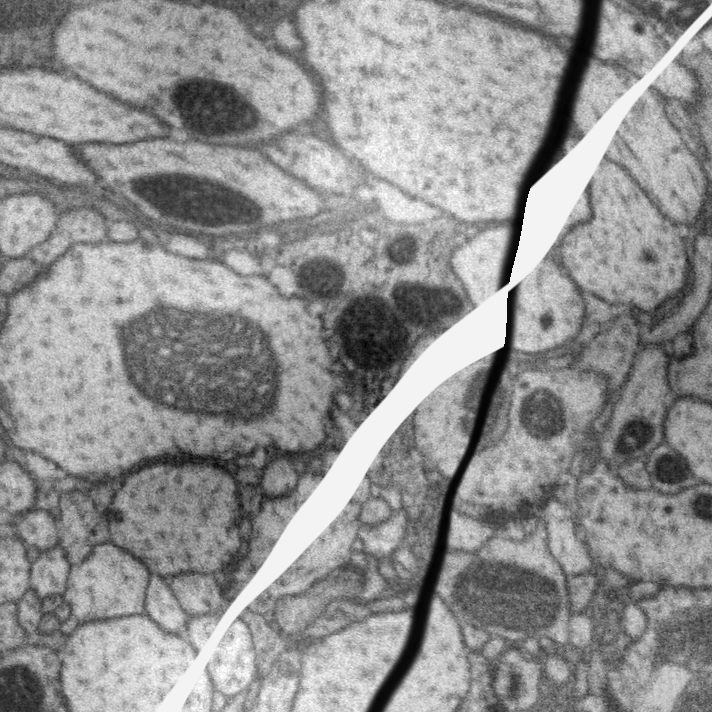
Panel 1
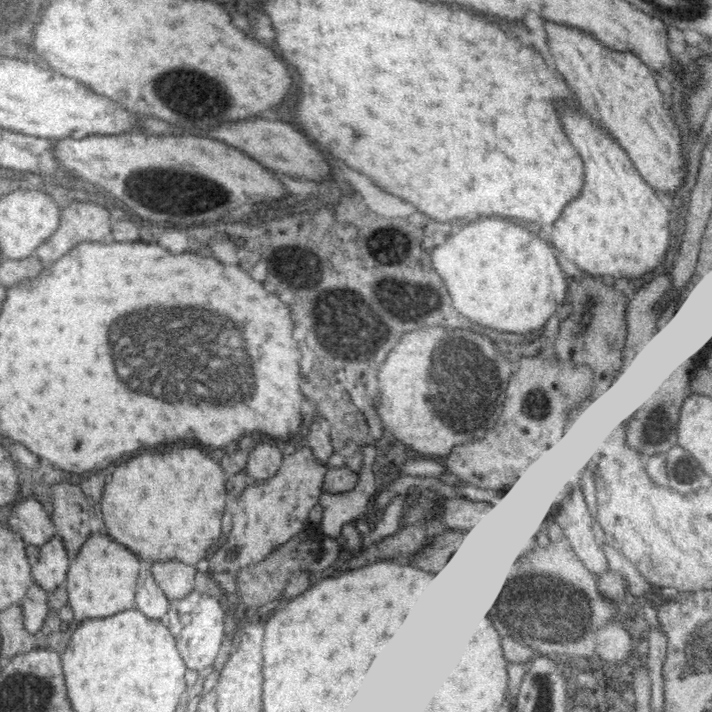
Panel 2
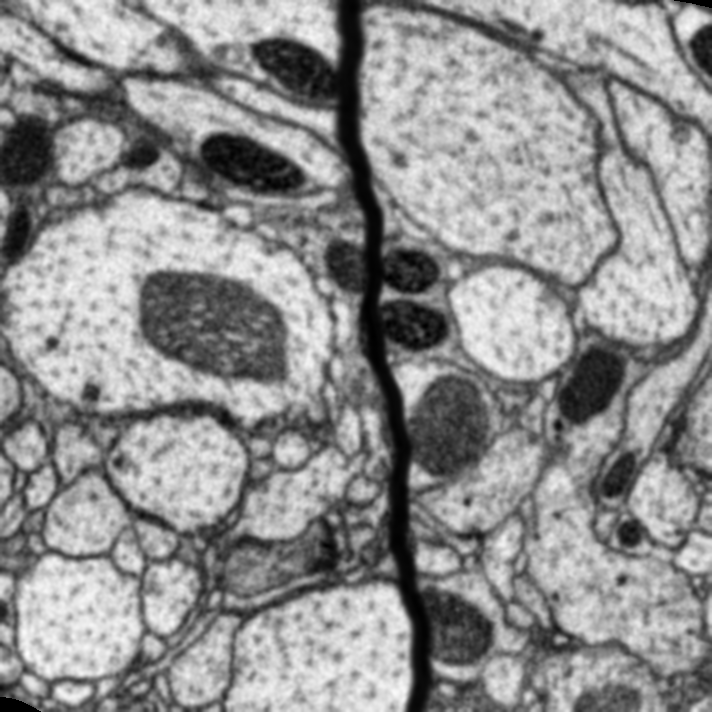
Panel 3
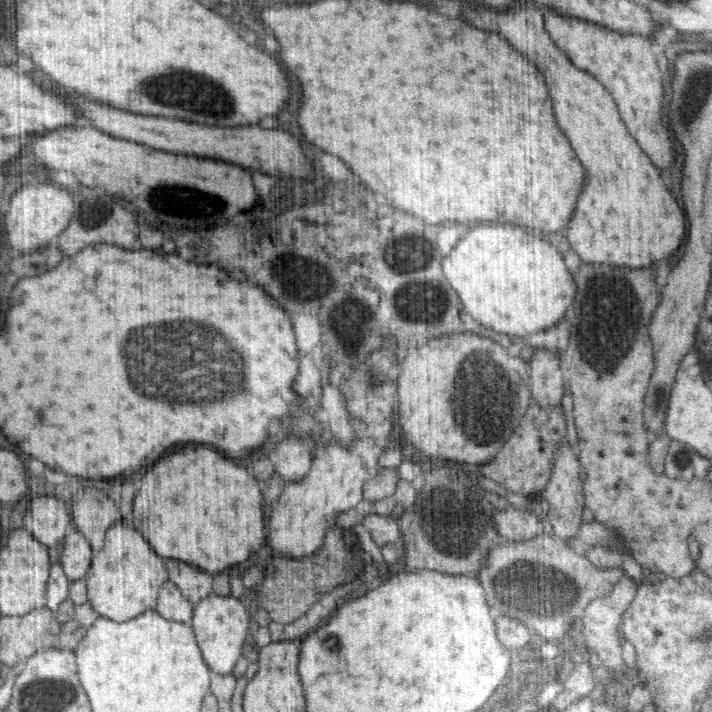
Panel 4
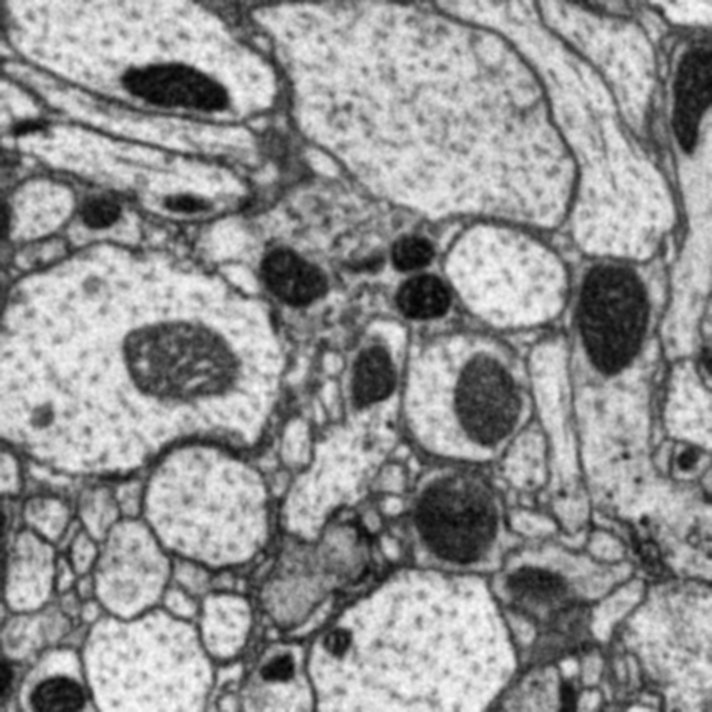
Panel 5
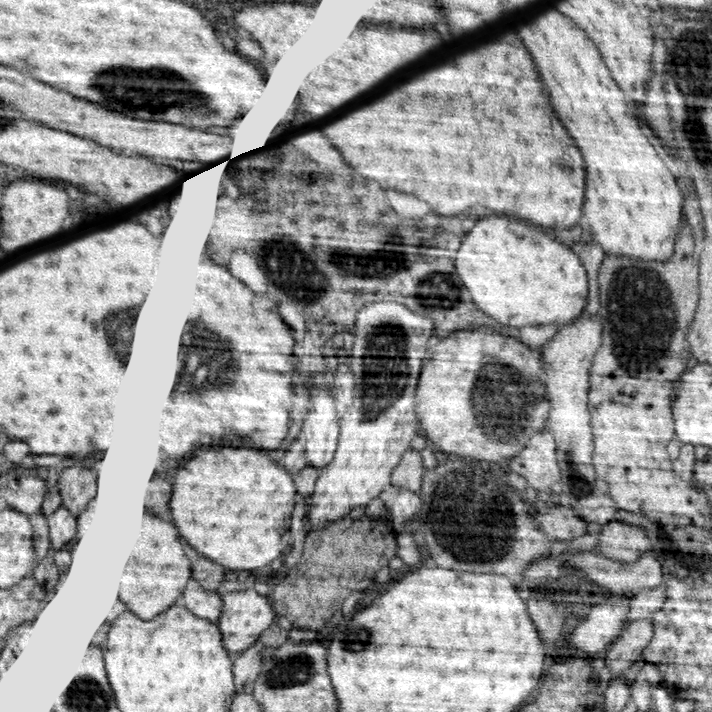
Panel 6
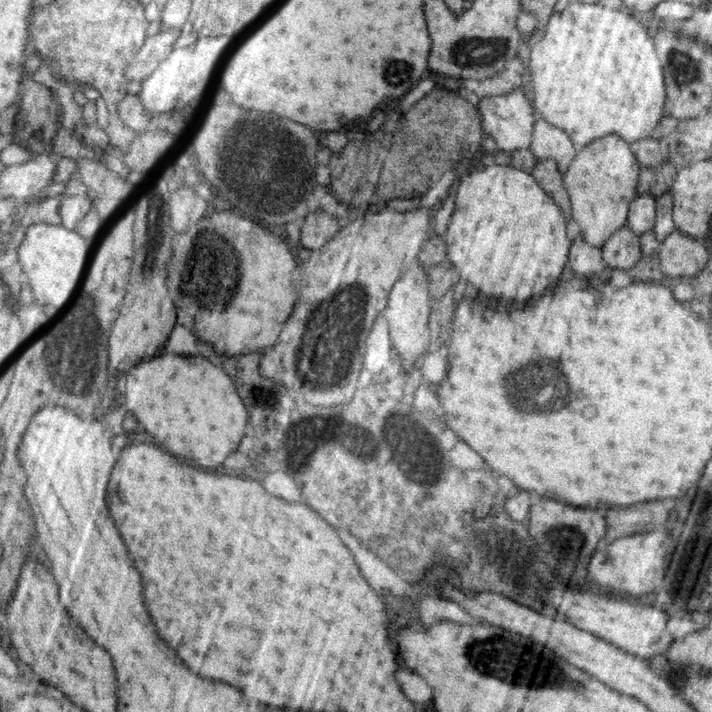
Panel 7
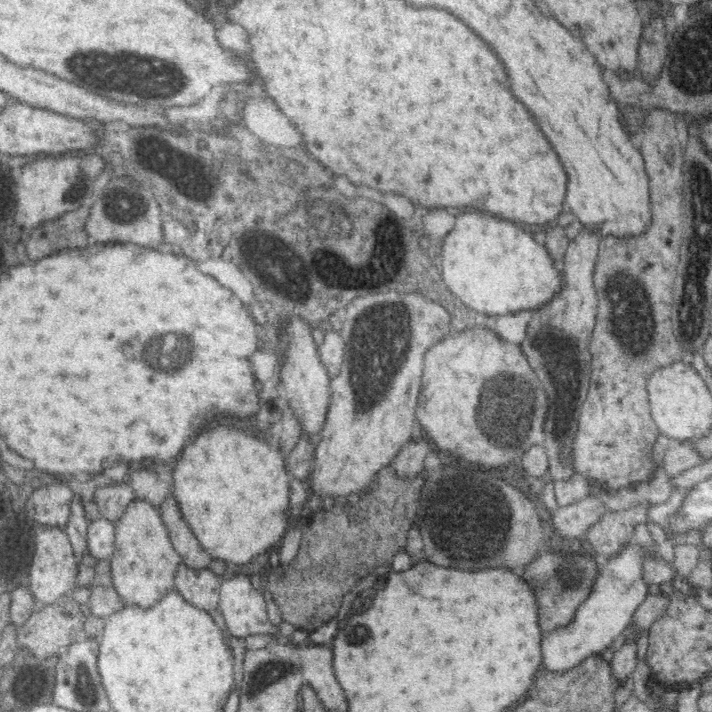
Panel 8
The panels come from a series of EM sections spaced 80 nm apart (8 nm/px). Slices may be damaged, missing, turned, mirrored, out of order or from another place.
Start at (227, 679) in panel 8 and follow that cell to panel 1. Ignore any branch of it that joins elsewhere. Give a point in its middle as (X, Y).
(128, 680)

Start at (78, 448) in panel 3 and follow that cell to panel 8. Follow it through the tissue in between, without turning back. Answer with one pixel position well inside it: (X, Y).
(114, 500)

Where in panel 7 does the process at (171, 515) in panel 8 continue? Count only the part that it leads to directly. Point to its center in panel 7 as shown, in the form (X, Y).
(546, 174)

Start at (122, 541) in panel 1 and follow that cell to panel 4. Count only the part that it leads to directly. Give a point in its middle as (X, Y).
(197, 507)

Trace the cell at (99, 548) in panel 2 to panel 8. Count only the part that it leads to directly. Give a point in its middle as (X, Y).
(143, 569)

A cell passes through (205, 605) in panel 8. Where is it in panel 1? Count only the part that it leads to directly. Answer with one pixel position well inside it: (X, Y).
(164, 608)

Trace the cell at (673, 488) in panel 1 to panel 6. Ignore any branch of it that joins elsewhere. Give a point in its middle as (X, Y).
(709, 463)

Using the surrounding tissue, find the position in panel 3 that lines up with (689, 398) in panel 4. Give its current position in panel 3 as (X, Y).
(657, 476)

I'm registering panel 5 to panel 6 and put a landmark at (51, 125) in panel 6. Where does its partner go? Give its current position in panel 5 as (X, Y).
(67, 118)

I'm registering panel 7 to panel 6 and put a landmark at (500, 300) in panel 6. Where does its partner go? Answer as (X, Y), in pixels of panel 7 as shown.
(207, 380)

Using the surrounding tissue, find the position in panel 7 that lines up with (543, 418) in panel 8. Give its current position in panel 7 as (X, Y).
(168, 251)

